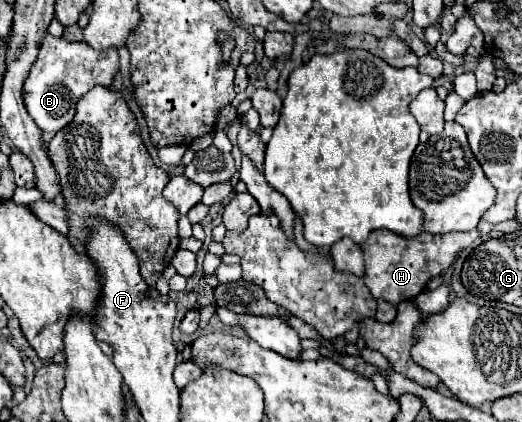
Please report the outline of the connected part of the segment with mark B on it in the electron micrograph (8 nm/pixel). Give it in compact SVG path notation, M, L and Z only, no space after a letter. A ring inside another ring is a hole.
M48 36L40 46L40 54L32 64L28 80L24 80L22 96L26 110L36 122L36 126L44 132L44 136L54 136L74 118L74 108L80 96L84 96L90 88L98 84L110 86L116 72L118 72L116 50L98 52L84 42L78 44L78 42L66 42L64 38Z

